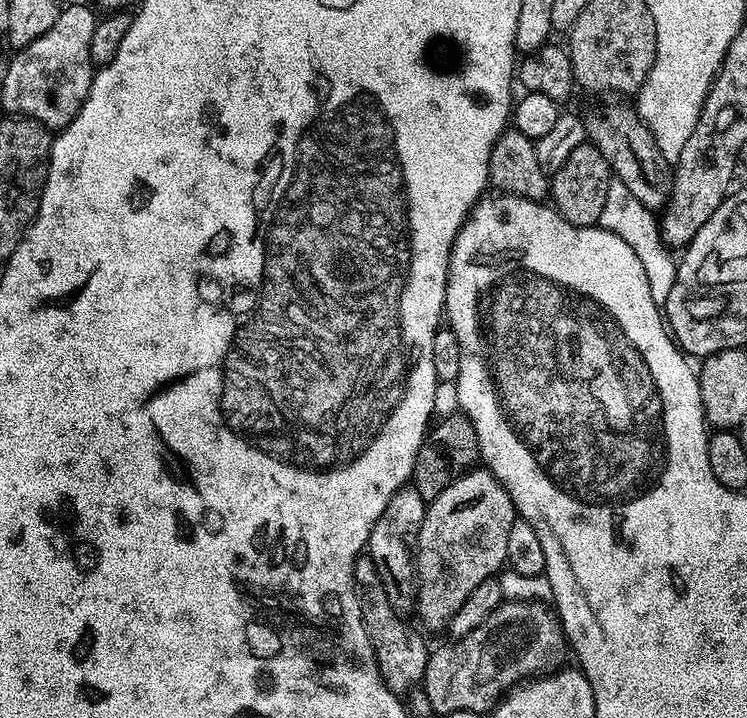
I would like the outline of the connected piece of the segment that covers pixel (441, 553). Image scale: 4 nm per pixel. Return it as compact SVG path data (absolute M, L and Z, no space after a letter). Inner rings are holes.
M473 470L459 476L454 483L446 486L446 490L442 490L442 494L438 494L438 498L434 498L427 505L424 513L424 521L422 522L422 530L418 534L418 546L416 547L416 574L418 577L418 591L416 593L416 612L428 624L447 625L448 619L456 613L458 606L462 606L462 602L466 602L466 598L470 598L470 594L474 594L474 590L478 590L478 586L482 586L482 582L493 579L505 567L506 564L506 541L510 535L510 526L518 519L516 507L512 504L510 494L504 488L503 484L499 484L492 477L492 473L487 470Z

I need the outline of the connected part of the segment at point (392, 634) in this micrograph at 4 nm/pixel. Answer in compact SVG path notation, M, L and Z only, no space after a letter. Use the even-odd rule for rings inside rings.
M367 554L360 555L356 560L356 586L360 594L362 618L376 656L380 677L389 691L402 696L423 681L430 647L410 625L402 621L405 619L396 613L394 606L390 606L390 598L386 598L386 590L374 570L374 562Z

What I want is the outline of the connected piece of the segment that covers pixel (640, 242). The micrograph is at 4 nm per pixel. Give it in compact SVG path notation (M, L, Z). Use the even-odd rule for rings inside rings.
M613 178L610 190L606 190L606 203L602 206L599 227L605 228L610 234L618 234L618 238L622 238L622 242L626 242L630 250L634 250L638 262L642 262L642 270L646 270L646 282L650 282L650 298L654 298L656 304L663 306L666 298L670 298L670 289L676 281L678 260L660 236L660 221L657 215L642 206L642 202L638 202L638 198L630 194L630 190L622 181Z

